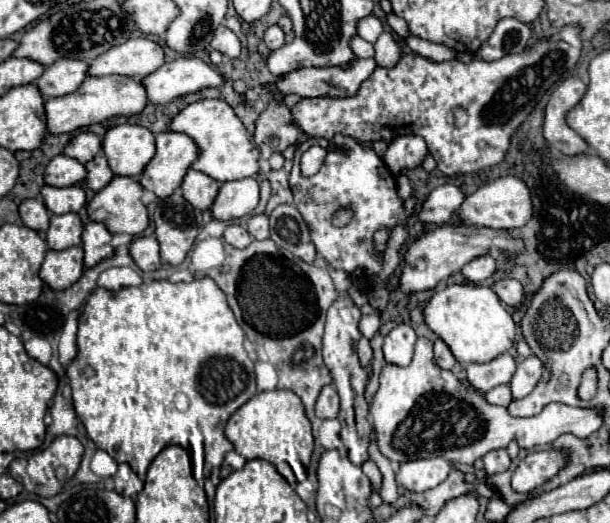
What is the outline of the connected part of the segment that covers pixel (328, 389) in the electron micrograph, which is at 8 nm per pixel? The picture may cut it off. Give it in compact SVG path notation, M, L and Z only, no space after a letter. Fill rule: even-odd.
M324 386L318 396L318 402L316 402L316 416L322 420L336 418L338 408L340 408L340 400L338 400L336 390L332 386Z

